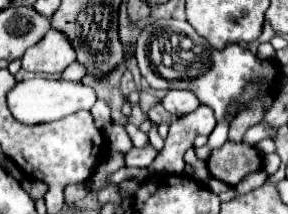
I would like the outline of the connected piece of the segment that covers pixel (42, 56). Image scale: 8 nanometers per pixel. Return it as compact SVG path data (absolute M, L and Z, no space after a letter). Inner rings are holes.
M53 28L45 34L45 38L37 46L31 46L21 58L23 70L43 74L59 74L71 62L75 62L75 54L69 40Z

